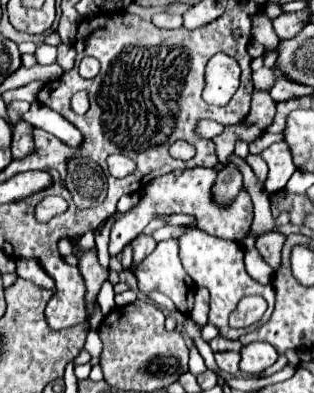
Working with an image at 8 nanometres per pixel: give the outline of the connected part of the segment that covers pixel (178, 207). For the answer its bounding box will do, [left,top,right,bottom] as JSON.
[109,167,253,257]

